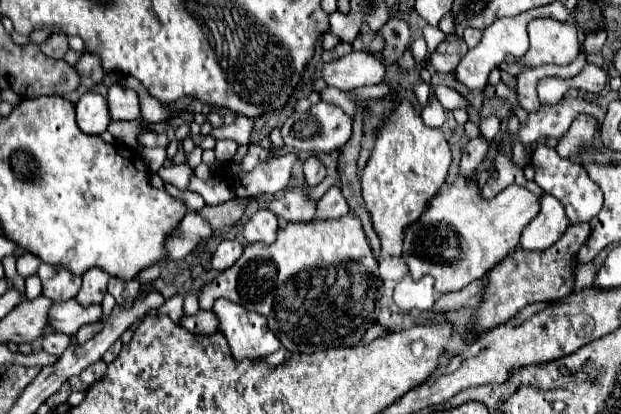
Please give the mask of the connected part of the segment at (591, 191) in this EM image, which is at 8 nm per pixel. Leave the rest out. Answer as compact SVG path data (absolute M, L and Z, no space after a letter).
M536 145L530 163L532 163L534 171L536 171L536 179L534 179L534 181L538 183L538 187L540 187L544 193L554 195L554 197L562 203L570 225L576 225L576 223L594 219L594 217L600 213L600 207L602 207L602 203L604 203L602 191L600 191L600 187L588 177L588 173L582 169L582 165L568 163L568 161L560 159L560 155L556 155L556 149L552 149L552 147L548 147L548 145Z

